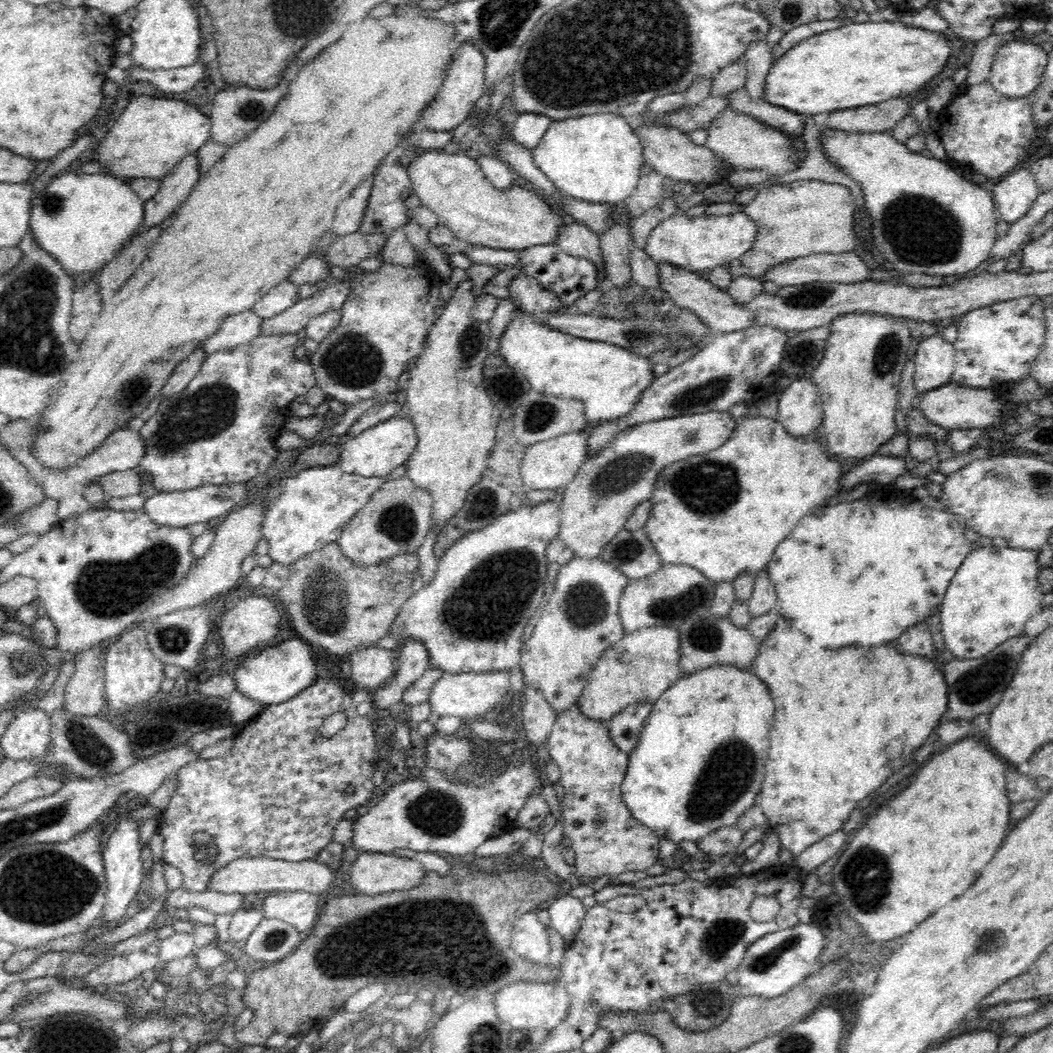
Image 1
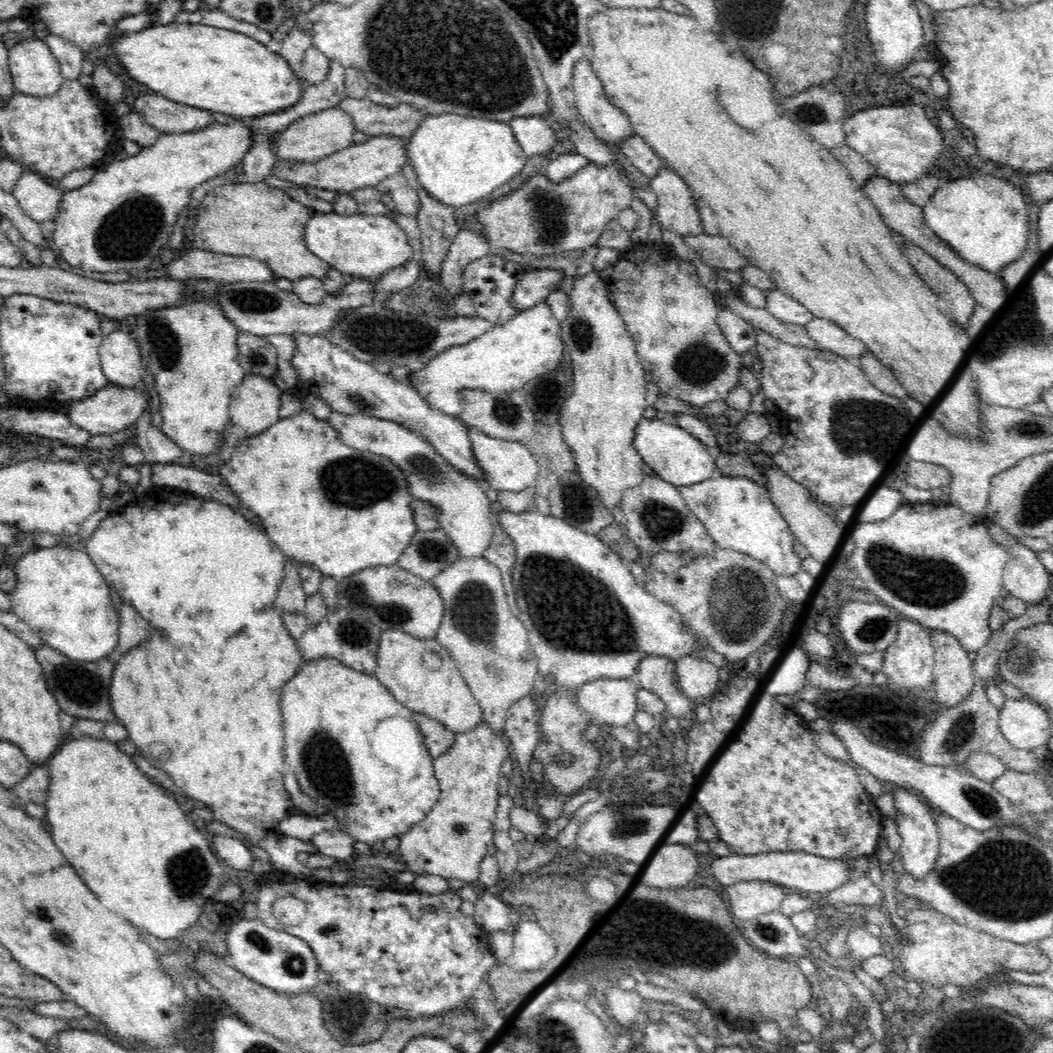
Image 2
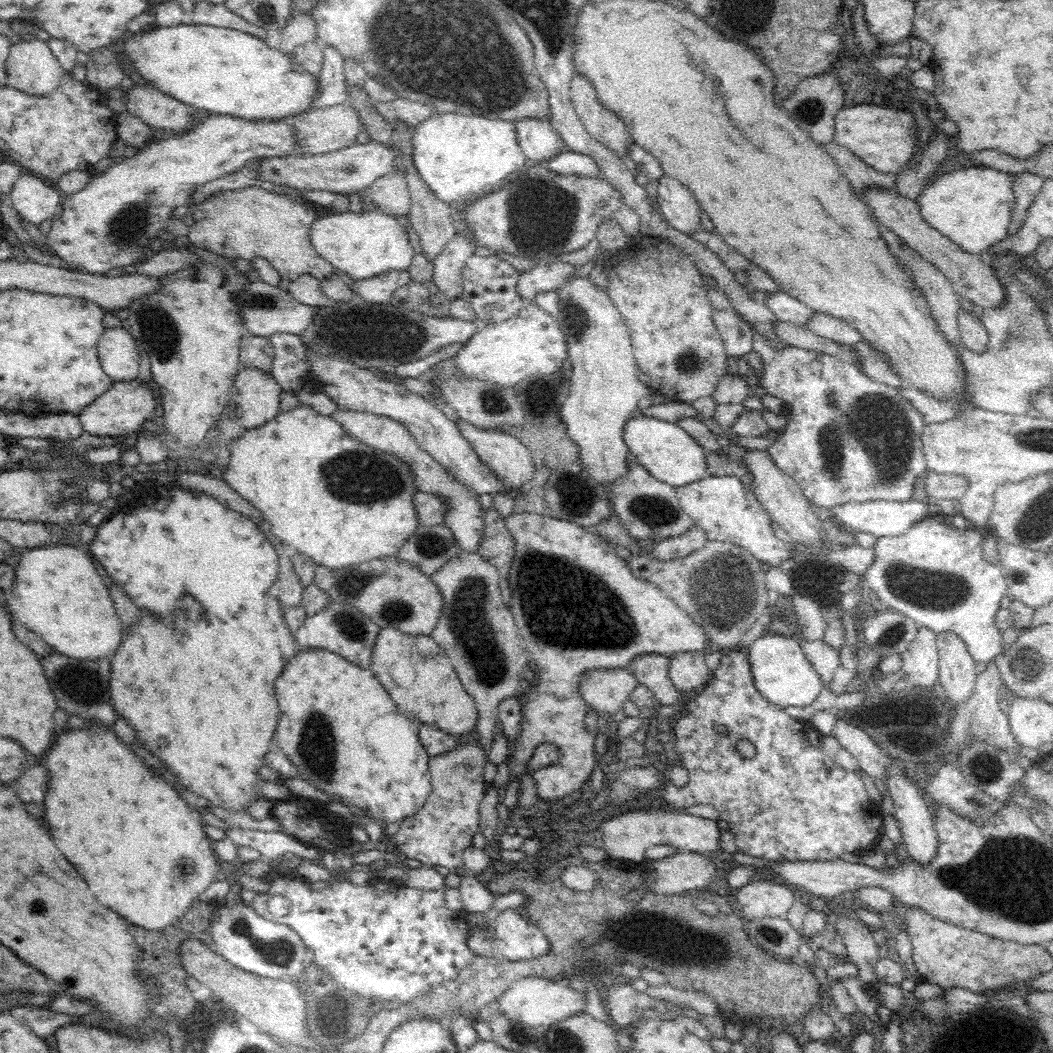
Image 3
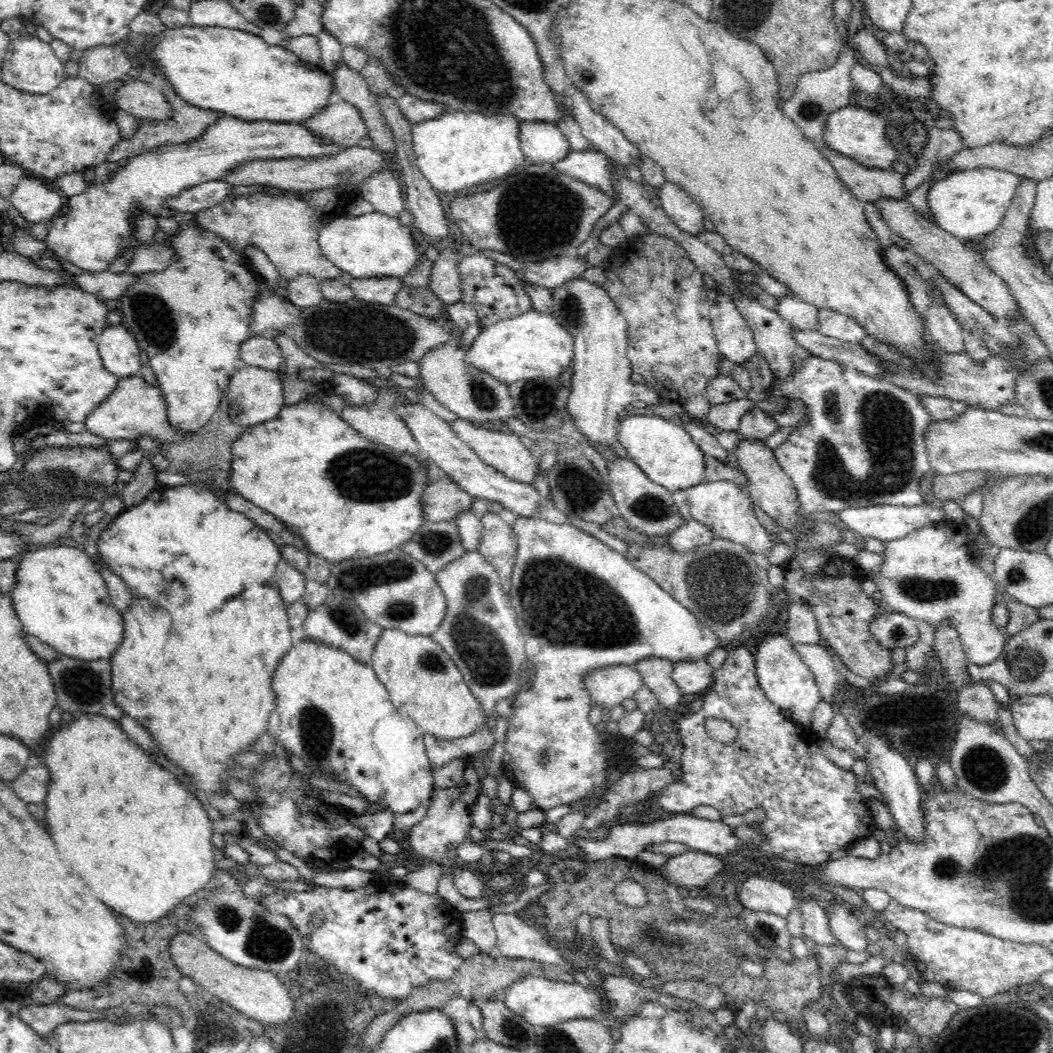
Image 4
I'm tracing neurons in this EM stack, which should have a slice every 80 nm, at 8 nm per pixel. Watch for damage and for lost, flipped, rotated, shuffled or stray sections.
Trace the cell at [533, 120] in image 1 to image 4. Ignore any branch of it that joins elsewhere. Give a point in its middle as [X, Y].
[542, 142]

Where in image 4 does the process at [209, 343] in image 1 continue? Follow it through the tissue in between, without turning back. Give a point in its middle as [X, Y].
[831, 324]

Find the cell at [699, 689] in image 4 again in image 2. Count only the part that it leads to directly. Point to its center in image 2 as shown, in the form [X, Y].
[696, 677]

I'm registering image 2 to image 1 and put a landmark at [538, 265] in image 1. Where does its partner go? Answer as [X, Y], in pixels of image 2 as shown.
[516, 266]

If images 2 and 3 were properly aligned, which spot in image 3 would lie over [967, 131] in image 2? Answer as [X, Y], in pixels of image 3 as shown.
[958, 125]

